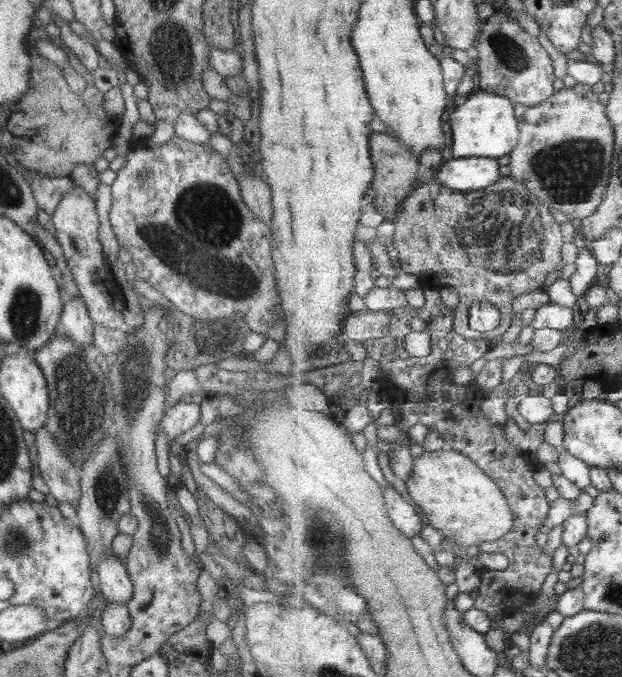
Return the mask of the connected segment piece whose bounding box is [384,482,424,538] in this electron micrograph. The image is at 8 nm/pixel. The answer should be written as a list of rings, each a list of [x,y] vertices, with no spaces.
[[[386,482],[384,497],[386,498],[386,506],[388,507],[388,517],[392,519],[393,524],[409,538],[413,538],[417,534],[419,535],[424,525],[421,522],[421,516],[415,510],[415,506],[409,504],[395,490],[395,486],[389,482]]]

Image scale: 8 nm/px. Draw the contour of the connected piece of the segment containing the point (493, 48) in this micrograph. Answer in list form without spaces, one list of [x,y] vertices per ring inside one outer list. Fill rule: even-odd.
[[[494,12],[486,20],[475,53],[480,90],[504,95],[526,107],[537,106],[556,93],[555,68],[549,52],[539,44],[536,36],[525,32],[517,19],[511,18],[507,12]]]

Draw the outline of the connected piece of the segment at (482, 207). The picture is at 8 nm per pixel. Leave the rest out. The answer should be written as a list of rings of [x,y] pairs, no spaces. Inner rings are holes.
[[[512,177],[501,178],[499,182],[495,182],[493,186],[489,186],[489,189],[477,190],[471,193],[459,193],[453,191],[448,187],[445,187],[439,183],[436,179],[421,185],[415,189],[412,194],[401,204],[401,209],[395,217],[393,217],[393,222],[395,222],[395,234],[393,240],[393,246],[398,250],[398,260],[401,264],[400,270],[407,272],[407,274],[415,274],[419,279],[423,287],[433,287],[440,289],[447,286],[453,286],[459,292],[459,298],[461,302],[459,306],[455,308],[455,320],[454,320],[454,330],[463,336],[464,340],[485,338],[488,342],[500,340],[502,336],[509,330],[511,322],[514,319],[514,299],[523,296],[523,294],[529,294],[535,291],[545,290],[545,282],[549,282],[549,274],[553,274],[555,270],[562,267],[561,262],[561,248],[563,248],[563,234],[561,234],[561,226],[557,222],[557,218],[553,218],[553,209],[549,206],[545,206],[545,202],[542,202],[535,193],[529,190],[523,182],[519,182]],[[478,302],[492,302],[499,308],[502,312],[502,321],[499,328],[489,331],[489,332],[479,332],[473,330],[470,327],[470,308],[472,304]]]

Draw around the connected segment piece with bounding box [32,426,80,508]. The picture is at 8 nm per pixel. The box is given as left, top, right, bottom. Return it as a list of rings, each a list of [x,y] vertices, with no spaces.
[[[36,428],[32,433],[39,474],[47,485],[48,493],[57,501],[68,502],[74,508],[80,499],[78,474],[72,462],[58,449],[47,429]]]

